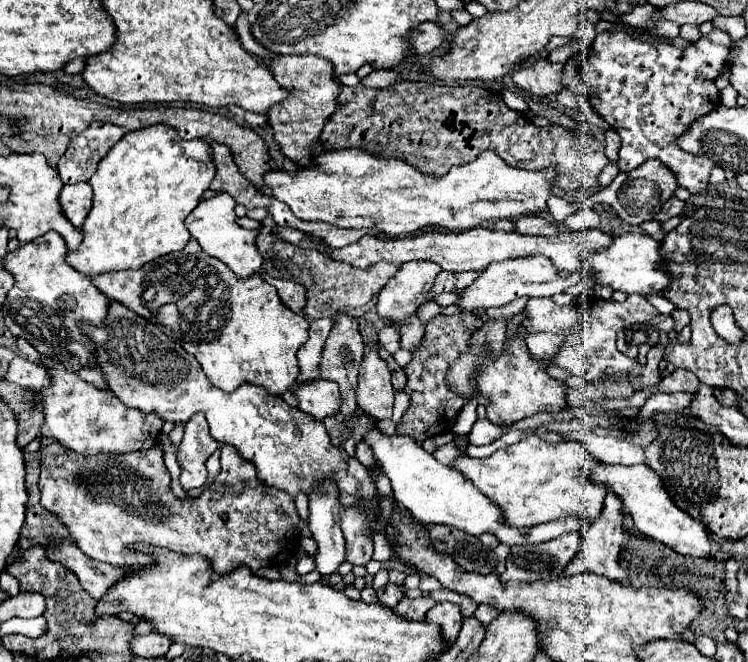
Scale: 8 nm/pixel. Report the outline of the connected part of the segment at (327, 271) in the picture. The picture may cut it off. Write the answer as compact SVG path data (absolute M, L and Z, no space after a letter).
M267 217L263 221L263 227L259 229L259 237L257 237L257 249L265 259L263 271L269 275L275 275L279 279L295 281L305 287L307 305L303 311L305 311L307 319L333 317L335 313L343 311L345 307L361 307L361 305L369 303L387 285L387 281L399 271L397 265L387 263L387 261L379 261L379 263L371 265L371 269L367 269L367 271L357 269L349 263L331 259L327 253L323 253L319 249L301 249L297 245L281 241L273 233L269 233L273 227L275 227L275 223L271 223L271 217Z

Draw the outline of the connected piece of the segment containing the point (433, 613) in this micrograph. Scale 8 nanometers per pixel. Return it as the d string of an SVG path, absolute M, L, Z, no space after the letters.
M437 603L427 615L425 623L435 623L441 629L441 639L445 645L453 645L461 631L461 607L453 603Z

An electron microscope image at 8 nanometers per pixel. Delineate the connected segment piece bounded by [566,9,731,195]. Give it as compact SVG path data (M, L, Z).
M659 9L651 19L651 37L659 37L661 43L645 43L633 35L637 27L617 23L615 29L595 37L593 51L597 59L585 59L581 65L585 83L576 77L566 87L577 95L582 93L582 89L587 89L591 107L611 125L613 131L619 133L619 171L627 173L643 165L647 159L659 159L675 173L679 187L697 195L707 187L713 163L707 157L683 151L673 141L681 137L695 119L711 113L719 105L715 77L727 63L731 37L727 31L711 31L695 45L679 49L669 43L669 39L679 35L679 25L665 21Z

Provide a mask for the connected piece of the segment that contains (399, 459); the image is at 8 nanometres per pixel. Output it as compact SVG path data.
M371 429L363 435L363 441L371 447L375 461L381 465L383 473L391 479L391 489L395 501L403 503L415 515L415 519L421 519L421 523L439 523L439 525L453 525L457 529L463 529L471 535L481 533L493 533L497 539L505 545L525 545L525 543L545 543L551 541L563 533L571 531L583 531L583 519L579 517L563 517L557 521L541 523L535 527L507 527L499 517L499 509L493 507L493 503L477 491L477 487L459 475L453 467L441 465L431 453L427 453L415 439L409 435L385 435L379 429Z

